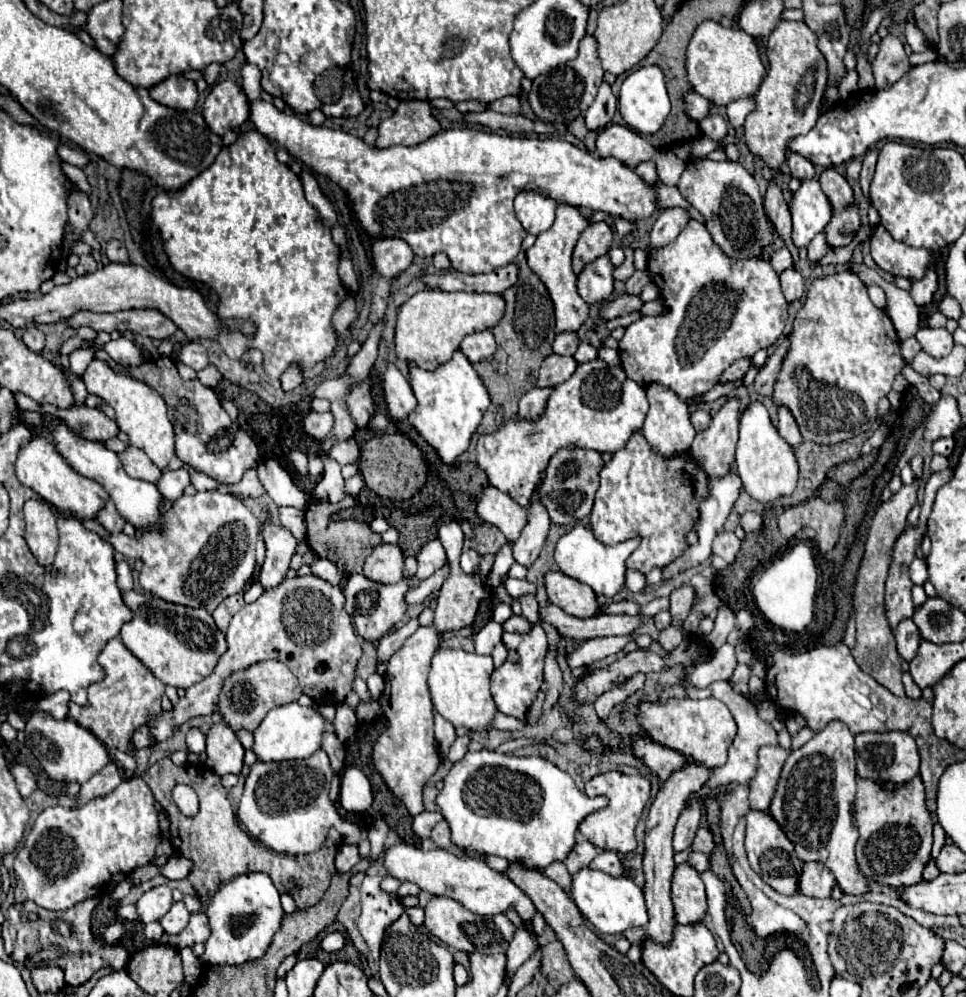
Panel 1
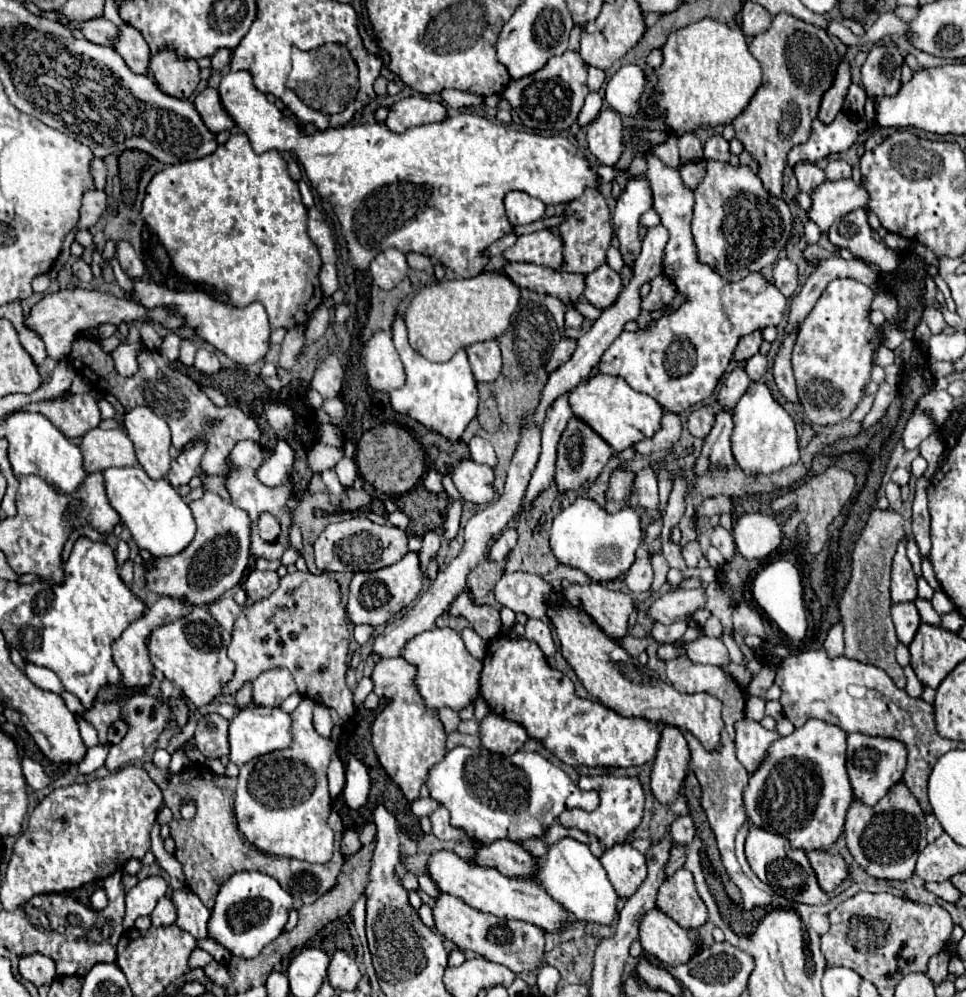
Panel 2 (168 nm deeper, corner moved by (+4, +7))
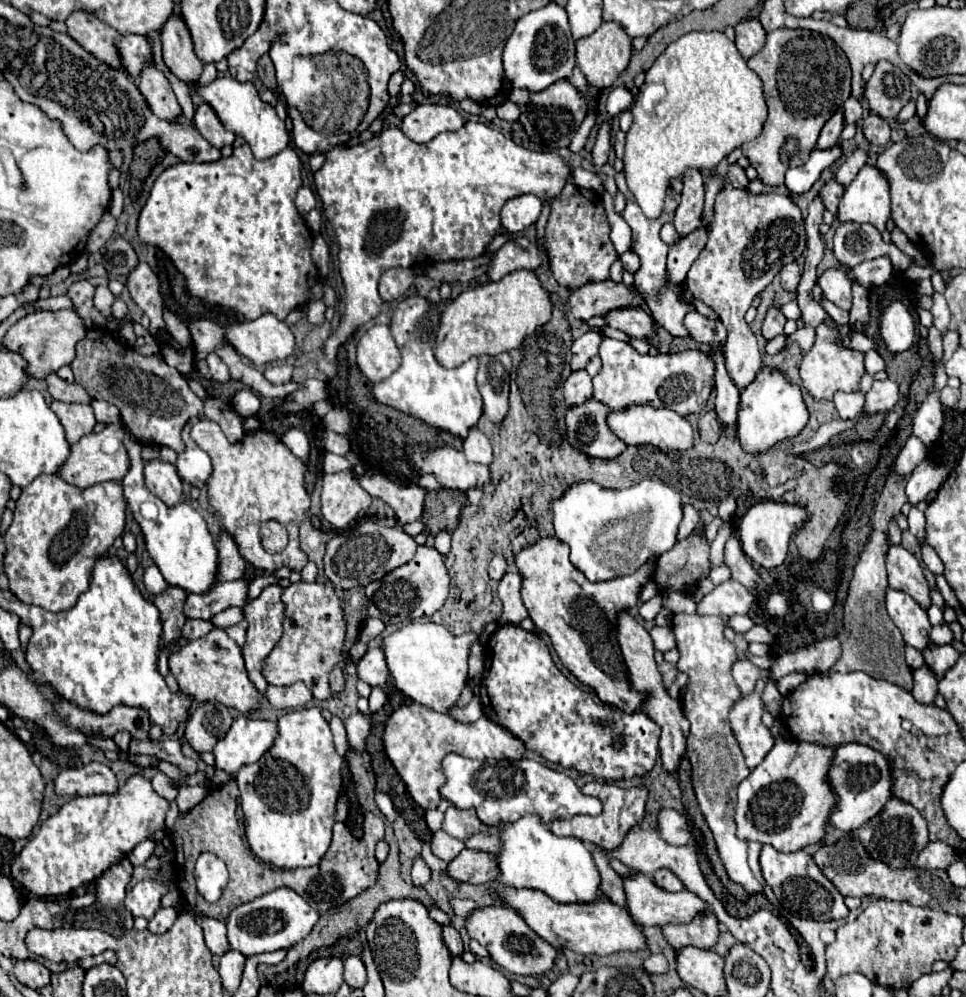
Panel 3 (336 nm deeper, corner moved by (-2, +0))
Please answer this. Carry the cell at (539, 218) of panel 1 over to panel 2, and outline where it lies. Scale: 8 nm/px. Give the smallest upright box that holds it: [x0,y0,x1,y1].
[504,192,546,226]

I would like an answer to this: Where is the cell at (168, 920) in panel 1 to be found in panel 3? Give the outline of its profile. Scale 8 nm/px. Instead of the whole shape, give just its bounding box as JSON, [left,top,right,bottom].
[148,907,178,933]

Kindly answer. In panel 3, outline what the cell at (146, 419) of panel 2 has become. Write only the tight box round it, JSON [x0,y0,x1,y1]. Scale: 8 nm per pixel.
[144,459,182,505]

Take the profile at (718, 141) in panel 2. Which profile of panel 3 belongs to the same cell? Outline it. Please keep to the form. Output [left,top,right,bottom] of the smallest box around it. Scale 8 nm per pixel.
[728,165,748,189]

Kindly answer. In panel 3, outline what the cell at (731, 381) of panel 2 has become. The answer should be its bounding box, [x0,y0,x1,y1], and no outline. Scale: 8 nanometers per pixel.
[686,187,806,391]

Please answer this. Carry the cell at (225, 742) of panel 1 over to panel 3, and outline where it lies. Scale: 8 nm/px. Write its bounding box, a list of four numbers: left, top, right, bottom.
[184,703,232,751]

